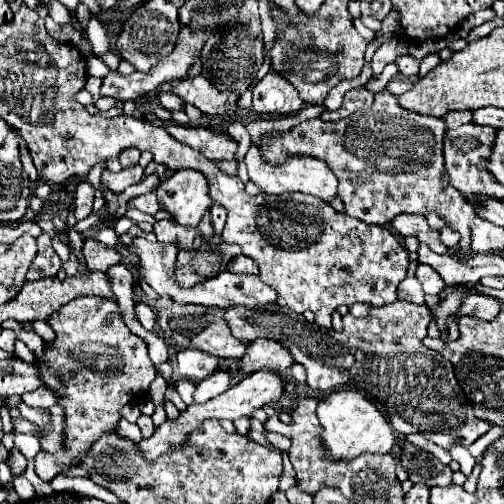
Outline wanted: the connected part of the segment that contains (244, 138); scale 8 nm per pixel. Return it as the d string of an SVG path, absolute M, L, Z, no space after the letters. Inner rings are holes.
M233 121L233 123L229 125L229 135L231 135L231 139L237 143L235 159L237 159L237 161L243 161L245 151L247 151L249 145L251 145L251 141L249 141L249 133L245 131L245 125L239 123L239 121Z

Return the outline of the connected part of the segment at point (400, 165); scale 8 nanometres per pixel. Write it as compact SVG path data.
M385 87L375 93L369 109L361 109L347 119L309 119L287 135L263 137L261 155L269 163L279 163L279 155L297 153L323 159L339 179L337 195L347 215L373 225L389 225L401 213L425 215L437 211L437 215L447 219L447 225L461 233L459 245L469 247L469 223L475 219L473 205L445 179L445 131L443 119L403 109Z

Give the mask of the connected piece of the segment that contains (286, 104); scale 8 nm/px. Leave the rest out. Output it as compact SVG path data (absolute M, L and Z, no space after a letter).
M269 71L253 89L253 111L259 115L289 115L303 109L301 97L285 79Z

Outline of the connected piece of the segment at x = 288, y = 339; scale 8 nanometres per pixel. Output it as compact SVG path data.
M395 301L385 307L375 307L371 309L365 317L353 317L345 315L343 317L343 331L327 331L321 329L315 323L309 323L303 315L297 315L285 307L279 305L269 305L269 307L257 307L257 311L249 311L249 307L235 307L227 309L225 321L229 323L229 329L233 335L243 341L251 343L259 337L267 337L271 341L277 341L285 345L295 363L301 363L307 371L307 385L313 391L319 393L329 393L339 387L351 387L365 391L369 397L379 401L381 405L387 407L387 417L395 433L401 435L411 435L411 433L423 433L423 435L451 435L451 443L461 443L469 447L475 443L481 435L485 435L491 429L489 421L481 421L475 417L473 407L469 399L465 399L465 393L461 391L453 365L437 351L427 349L421 341L427 337L427 327L431 323L427 305L413 305L409 301Z

